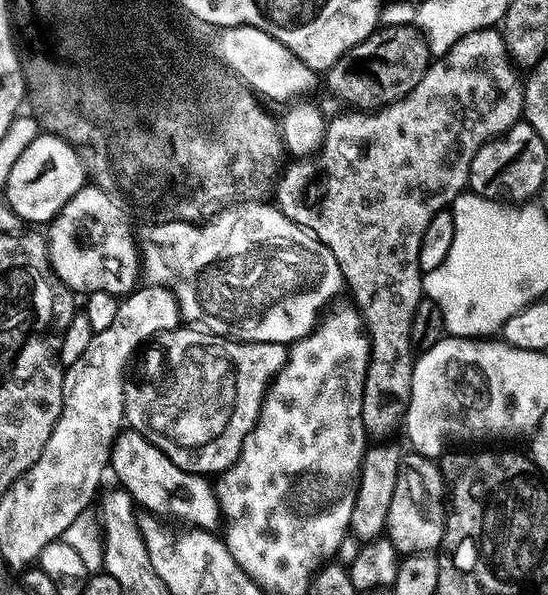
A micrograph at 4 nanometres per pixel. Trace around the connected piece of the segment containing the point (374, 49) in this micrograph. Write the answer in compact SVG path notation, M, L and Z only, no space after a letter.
M399 25L395 29L380 28L372 33L363 43L348 49L343 56L338 59L337 64L328 70L327 77L333 85L337 85L337 93L345 101L350 101L350 106L361 111L376 111L384 106L398 101L400 97L405 97L423 79L423 75L429 70L431 64L431 54L426 45L426 40L416 28L408 29L405 25Z

